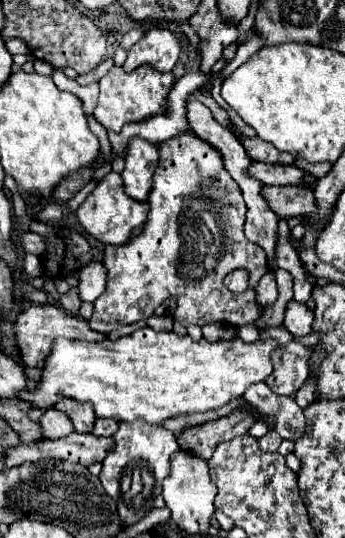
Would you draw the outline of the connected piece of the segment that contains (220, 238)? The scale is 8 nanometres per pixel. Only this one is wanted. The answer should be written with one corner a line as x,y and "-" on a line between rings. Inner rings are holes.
188,132
162,144
166,144
166,148
160,152
154,188
148,196
148,222
142,234
122,248
106,246
102,258
108,270
106,290
94,302
90,328
104,334
138,320
148,320
170,296
178,300
174,322
182,326
226,322
240,328
252,324
260,318
254,288
268,272
268,266
262,248
244,236
246,204
242,192
210,144
198,142
196,136
188,136
-
236,268
246,268
248,272
248,288
242,294
230,292
224,286
226,274

